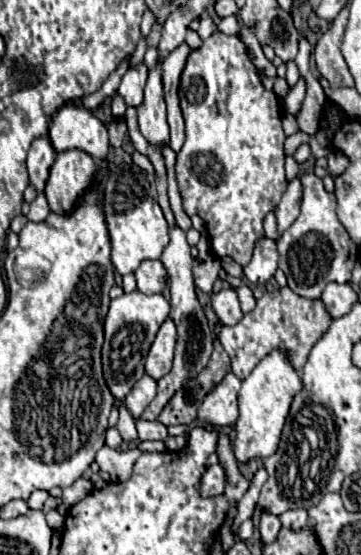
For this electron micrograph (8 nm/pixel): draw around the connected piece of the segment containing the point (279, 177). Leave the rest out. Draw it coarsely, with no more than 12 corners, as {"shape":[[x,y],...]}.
{"shape":[[215,30],[179,86],[175,176],[247,266],[285,192],[281,102]]}

